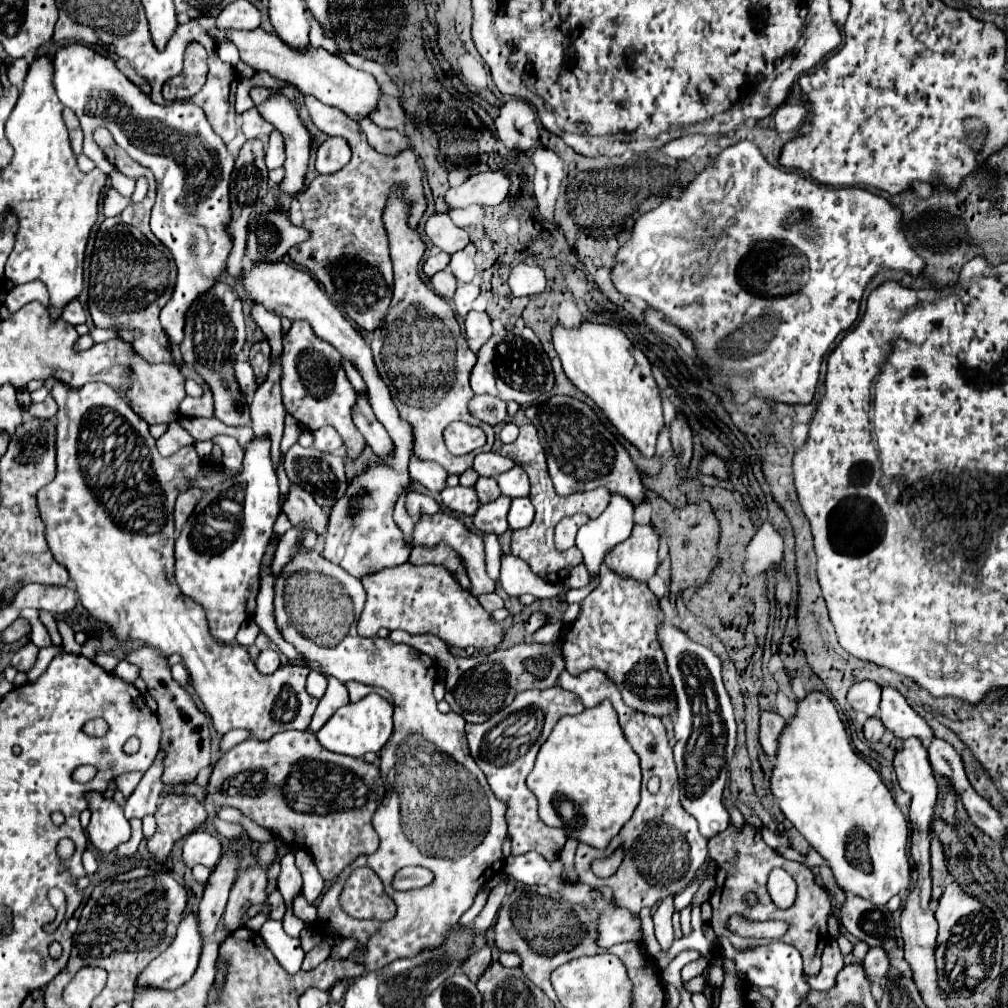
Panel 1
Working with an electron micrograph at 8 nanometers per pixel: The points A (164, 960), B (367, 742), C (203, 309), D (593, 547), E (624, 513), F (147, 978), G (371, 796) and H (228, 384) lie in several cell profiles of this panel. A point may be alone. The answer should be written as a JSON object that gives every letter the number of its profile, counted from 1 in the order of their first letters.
{"A":1,"B":2,"C":3,"D":4,"E":4,"F":1,"G":5,"H":3}

